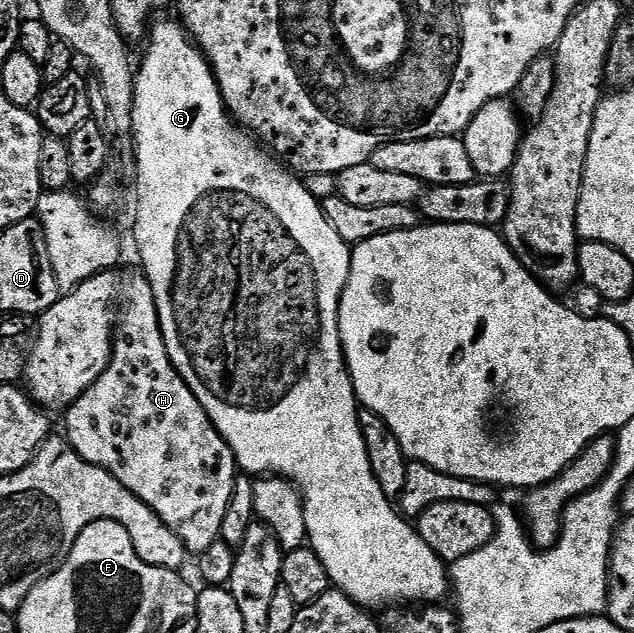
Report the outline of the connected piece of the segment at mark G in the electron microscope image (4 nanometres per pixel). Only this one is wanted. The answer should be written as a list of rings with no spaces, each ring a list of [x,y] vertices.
[[[178,20],[157,21],[150,26],[149,38],[151,37],[151,42],[147,45],[147,54],[144,55],[143,62],[140,65],[138,62],[137,72],[134,74],[135,94],[133,95],[133,107],[131,111],[130,140],[132,142],[135,141],[135,193],[139,196],[135,201],[135,245],[139,248],[139,261],[143,264],[141,272],[153,287],[153,295],[155,296],[157,311],[159,312],[159,322],[161,323],[161,335],[165,339],[165,347],[169,351],[169,359],[173,363],[175,370],[181,375],[181,379],[185,379],[189,391],[193,391],[193,395],[197,395],[197,403],[201,403],[201,407],[205,407],[205,411],[209,415],[209,419],[213,423],[215,430],[223,436],[225,443],[233,451],[236,466],[247,475],[274,475],[284,478],[292,482],[295,488],[299,490],[300,495],[303,496],[303,506],[305,507],[305,527],[307,528],[309,548],[315,552],[317,559],[321,559],[321,563],[325,563],[325,571],[329,575],[332,586],[338,592],[343,593],[351,601],[356,601],[356,603],[362,605],[368,611],[376,611],[375,609],[381,608],[383,601],[387,605],[399,605],[395,607],[403,607],[408,603],[442,602],[444,600],[442,597],[445,595],[448,596],[449,593],[448,566],[435,554],[433,547],[429,547],[429,543],[425,543],[425,539],[421,539],[418,528],[396,508],[392,498],[387,497],[385,491],[381,491],[381,483],[377,483],[377,479],[373,475],[373,467],[369,463],[369,451],[365,447],[363,428],[359,425],[361,406],[358,397],[355,396],[355,388],[347,370],[347,360],[343,358],[343,344],[339,338],[339,300],[343,297],[343,289],[349,279],[352,246],[345,244],[341,239],[341,235],[337,235],[337,231],[333,231],[333,227],[329,227],[329,223],[323,214],[322,204],[316,197],[309,195],[306,184],[292,170],[288,169],[282,161],[272,156],[246,129],[235,124],[223,105],[223,96],[219,91],[219,84],[215,81],[215,74],[211,71],[211,64],[207,62],[207,58],[203,56],[198,45],[191,40],[182,24]]]

